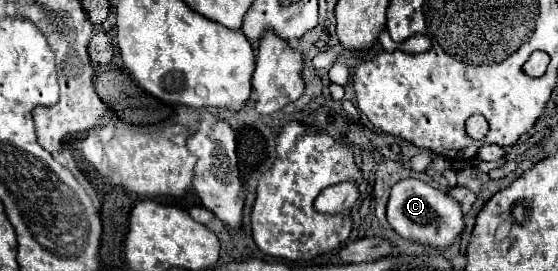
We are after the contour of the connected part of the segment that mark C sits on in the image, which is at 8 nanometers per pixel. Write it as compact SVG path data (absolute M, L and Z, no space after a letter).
M415 178L401 180L391 188L391 198L387 204L387 220L389 226L401 238L415 244L425 244L435 250L447 250L465 230L465 216L461 212L461 204L449 194Z

